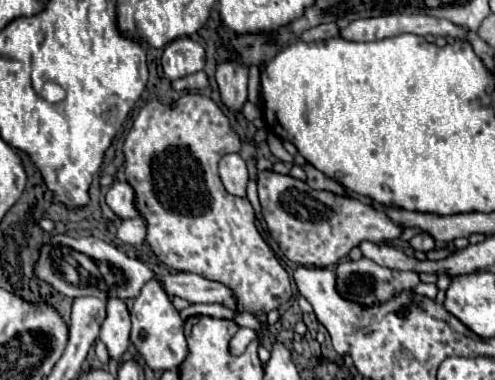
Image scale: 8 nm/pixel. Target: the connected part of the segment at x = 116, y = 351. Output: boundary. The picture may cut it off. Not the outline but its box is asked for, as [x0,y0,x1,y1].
[99,298,131,360]

